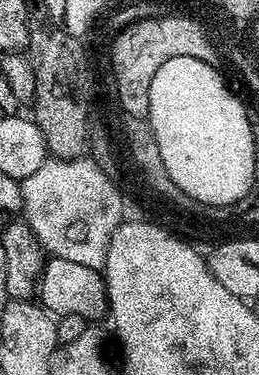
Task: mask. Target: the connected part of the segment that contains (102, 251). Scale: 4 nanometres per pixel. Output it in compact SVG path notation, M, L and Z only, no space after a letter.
M48 159L20 181L21 212L47 254L99 271L105 270L110 240L124 221L122 197L101 167L93 160Z

